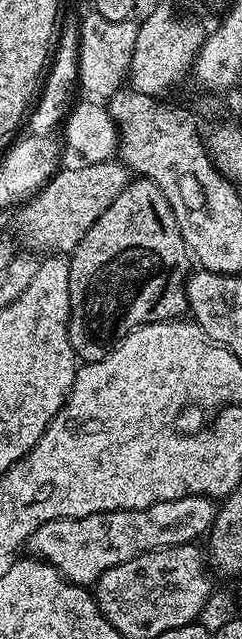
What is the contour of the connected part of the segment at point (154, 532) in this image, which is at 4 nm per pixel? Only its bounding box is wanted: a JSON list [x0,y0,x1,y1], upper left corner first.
[27,495,218,585]

